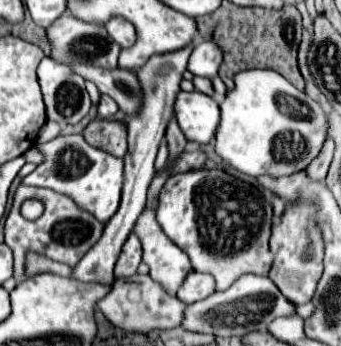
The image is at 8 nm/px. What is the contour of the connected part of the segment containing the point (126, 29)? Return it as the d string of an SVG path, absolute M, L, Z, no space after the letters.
M116 17L116 19L108 21L106 29L108 29L108 35L122 47L132 47L136 43L136 29L134 29L134 25L124 21L122 17Z

